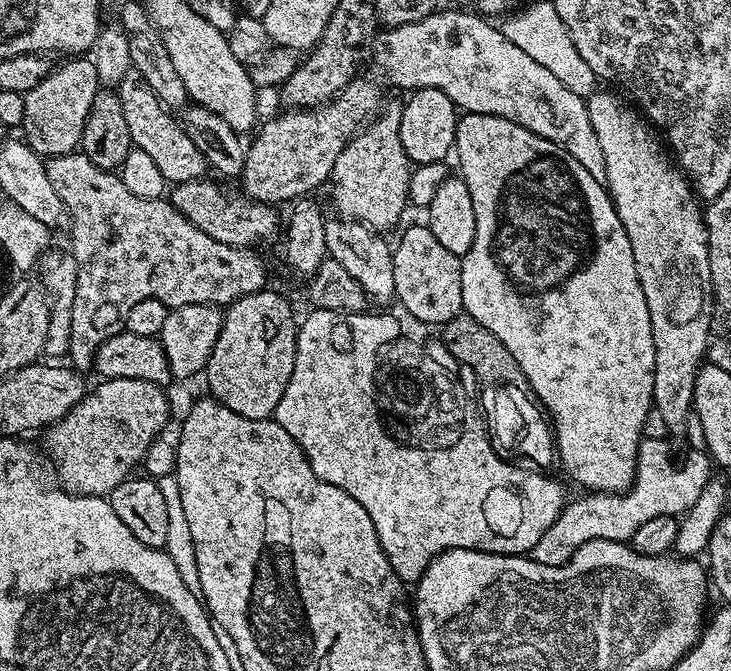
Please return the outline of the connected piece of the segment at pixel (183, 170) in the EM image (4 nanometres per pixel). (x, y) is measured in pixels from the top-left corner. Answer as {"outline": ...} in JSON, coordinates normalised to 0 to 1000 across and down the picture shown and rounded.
{"outline":[[[185,104],[175,107],[172,116],[167,116],[161,136],[167,152],[167,171],[172,176],[172,188],[178,194],[182,216],[207,234],[220,255],[224,270],[239,277],[261,268],[280,267],[287,250],[280,222],[274,222],[263,210],[264,198],[235,174],[239,171],[207,137],[194,110]]]}

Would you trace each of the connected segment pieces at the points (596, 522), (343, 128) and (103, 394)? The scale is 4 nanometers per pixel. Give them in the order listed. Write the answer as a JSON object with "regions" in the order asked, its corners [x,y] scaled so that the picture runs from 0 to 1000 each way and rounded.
{"regions":[[[[876,657],[876,675],[870,678],[870,709],[865,714],[863,727],[852,733],[811,733],[799,736],[795,745],[773,753],[763,766],[758,784],[752,784],[736,808],[731,808],[725,833],[741,838],[747,844],[769,844],[802,808],[808,805],[863,806],[870,790],[889,772],[902,768],[929,770],[941,763],[949,748],[955,747],[962,727],[975,714],[977,693],[963,671],[947,671],[937,686],[923,692],[919,674],[914,669],[915,657]]],[[[488,116],[480,119],[461,143],[456,143],[447,155],[436,155],[434,161],[408,161],[389,164],[384,173],[378,173],[361,192],[357,189],[349,198],[350,210],[338,216],[335,225],[334,253],[331,261],[332,291],[360,304],[383,307],[387,298],[404,301],[427,289],[431,280],[450,273],[457,241],[462,241],[462,230],[482,210],[483,203],[521,165],[520,131],[509,119]]],[[[156,563],[138,565],[131,580],[122,583],[77,632],[70,633],[59,645],[60,668],[68,684],[77,690],[77,709],[81,726],[104,739],[140,739],[146,742],[167,717],[182,708],[185,697],[190,699],[197,689],[200,671],[205,671],[205,659],[211,659],[213,648],[231,630],[230,590],[223,577],[211,569],[200,569],[194,563]]]]}

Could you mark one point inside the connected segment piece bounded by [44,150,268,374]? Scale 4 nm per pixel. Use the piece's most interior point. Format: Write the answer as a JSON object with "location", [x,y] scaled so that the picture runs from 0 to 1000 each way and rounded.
{"location":[172,370]}

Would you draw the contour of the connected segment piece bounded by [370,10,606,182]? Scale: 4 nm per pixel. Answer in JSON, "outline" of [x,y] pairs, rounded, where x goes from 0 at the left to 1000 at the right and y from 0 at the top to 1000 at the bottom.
{"outline":[[[590,18],[583,27],[560,36],[543,36],[529,45],[520,45],[506,61],[509,89],[514,101],[536,125],[547,131],[568,134],[572,131],[592,131],[605,134],[616,152],[621,152],[631,168],[653,167],[670,170],[681,176],[692,176],[731,200],[736,206],[747,206],[758,212],[774,230],[791,235],[807,259],[822,271],[829,270],[829,235],[824,230],[824,218],[818,213],[818,200],[813,200],[813,188],[807,182],[804,156],[800,145],[785,140],[780,128],[769,128],[747,98],[731,92],[725,80],[718,80],[710,69],[703,69],[698,57],[683,40],[679,42],[672,28],[642,18]]]}

